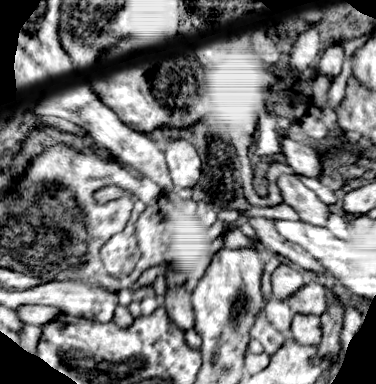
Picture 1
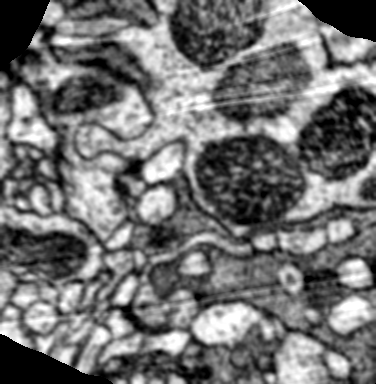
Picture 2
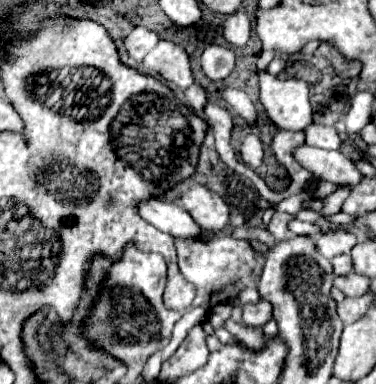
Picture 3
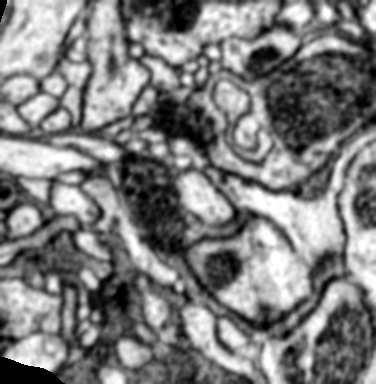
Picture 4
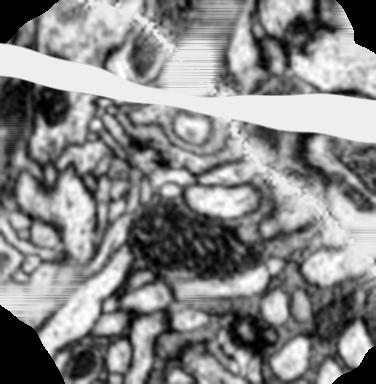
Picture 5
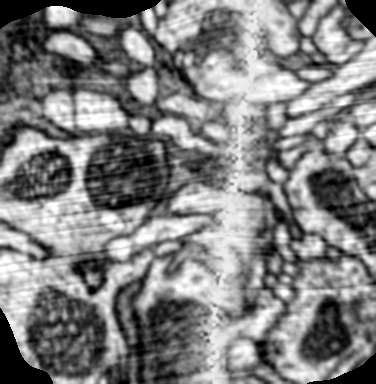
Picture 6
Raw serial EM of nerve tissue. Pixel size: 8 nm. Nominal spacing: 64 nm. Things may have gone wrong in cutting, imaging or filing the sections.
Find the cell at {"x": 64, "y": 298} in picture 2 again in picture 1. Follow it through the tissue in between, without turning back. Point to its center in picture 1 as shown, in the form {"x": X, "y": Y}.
{"x": 286, "y": 279}

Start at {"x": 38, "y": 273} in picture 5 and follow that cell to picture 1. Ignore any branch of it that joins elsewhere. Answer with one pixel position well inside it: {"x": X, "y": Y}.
{"x": 313, "y": 299}

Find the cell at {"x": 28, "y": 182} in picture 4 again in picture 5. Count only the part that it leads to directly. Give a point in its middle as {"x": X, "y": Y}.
{"x": 109, "y": 324}

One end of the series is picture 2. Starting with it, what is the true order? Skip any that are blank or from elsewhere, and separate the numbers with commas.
2, 3, 6, 1, 4, 5

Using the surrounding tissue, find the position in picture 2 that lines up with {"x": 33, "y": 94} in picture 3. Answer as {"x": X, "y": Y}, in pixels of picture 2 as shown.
{"x": 350, "y": 98}

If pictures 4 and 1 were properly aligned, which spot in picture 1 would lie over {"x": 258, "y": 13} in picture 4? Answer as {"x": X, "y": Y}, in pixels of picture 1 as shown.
{"x": 61, "y": 327}

